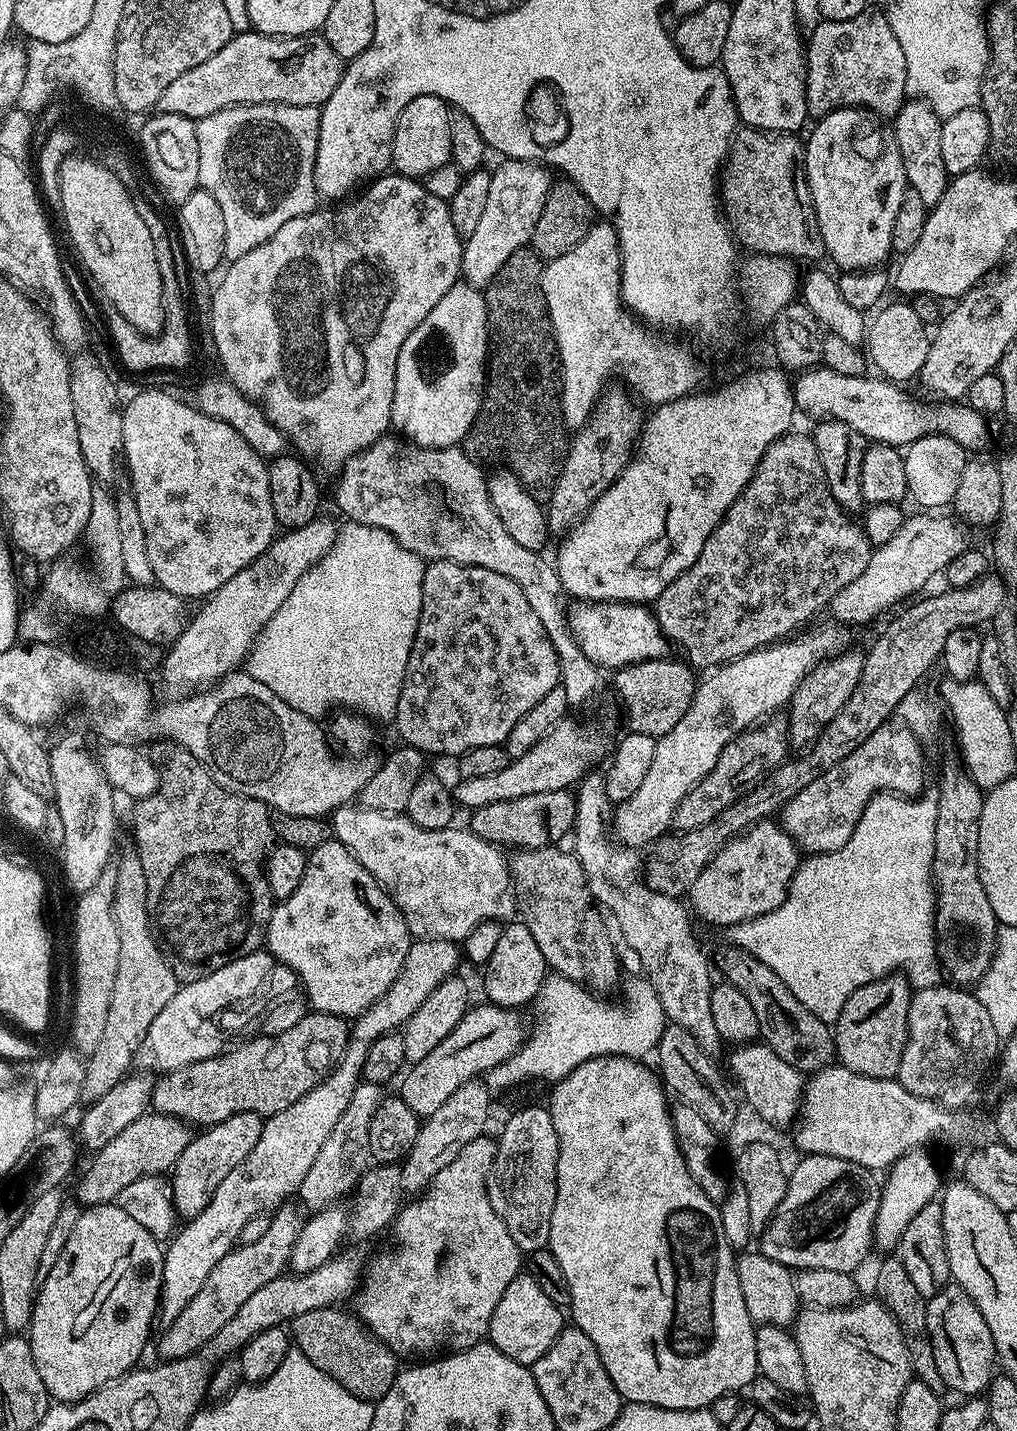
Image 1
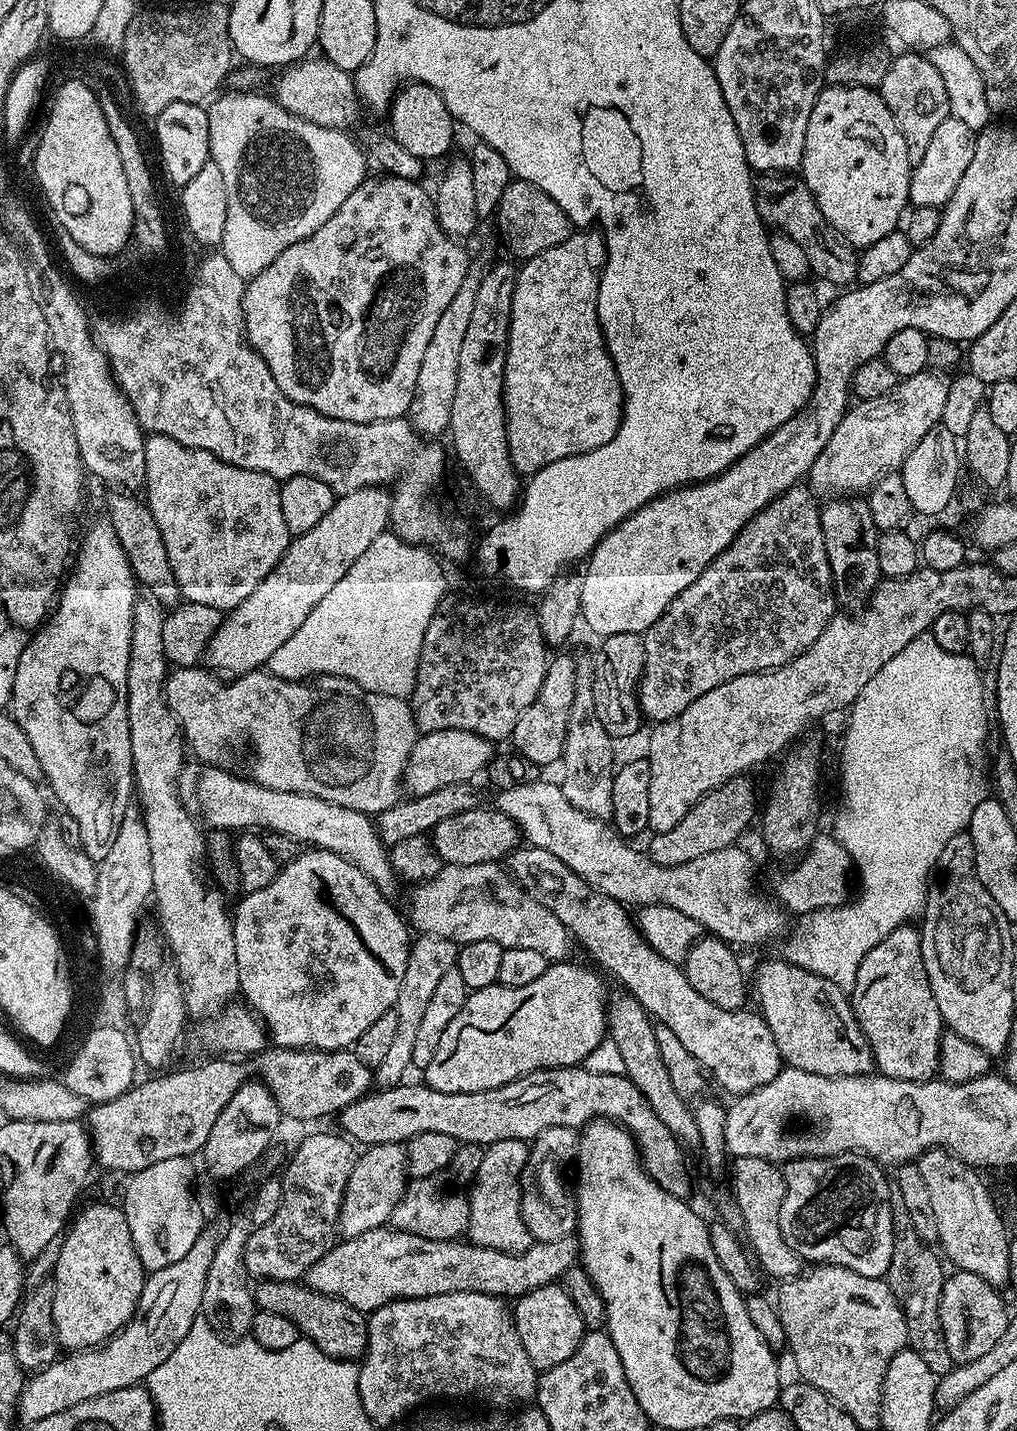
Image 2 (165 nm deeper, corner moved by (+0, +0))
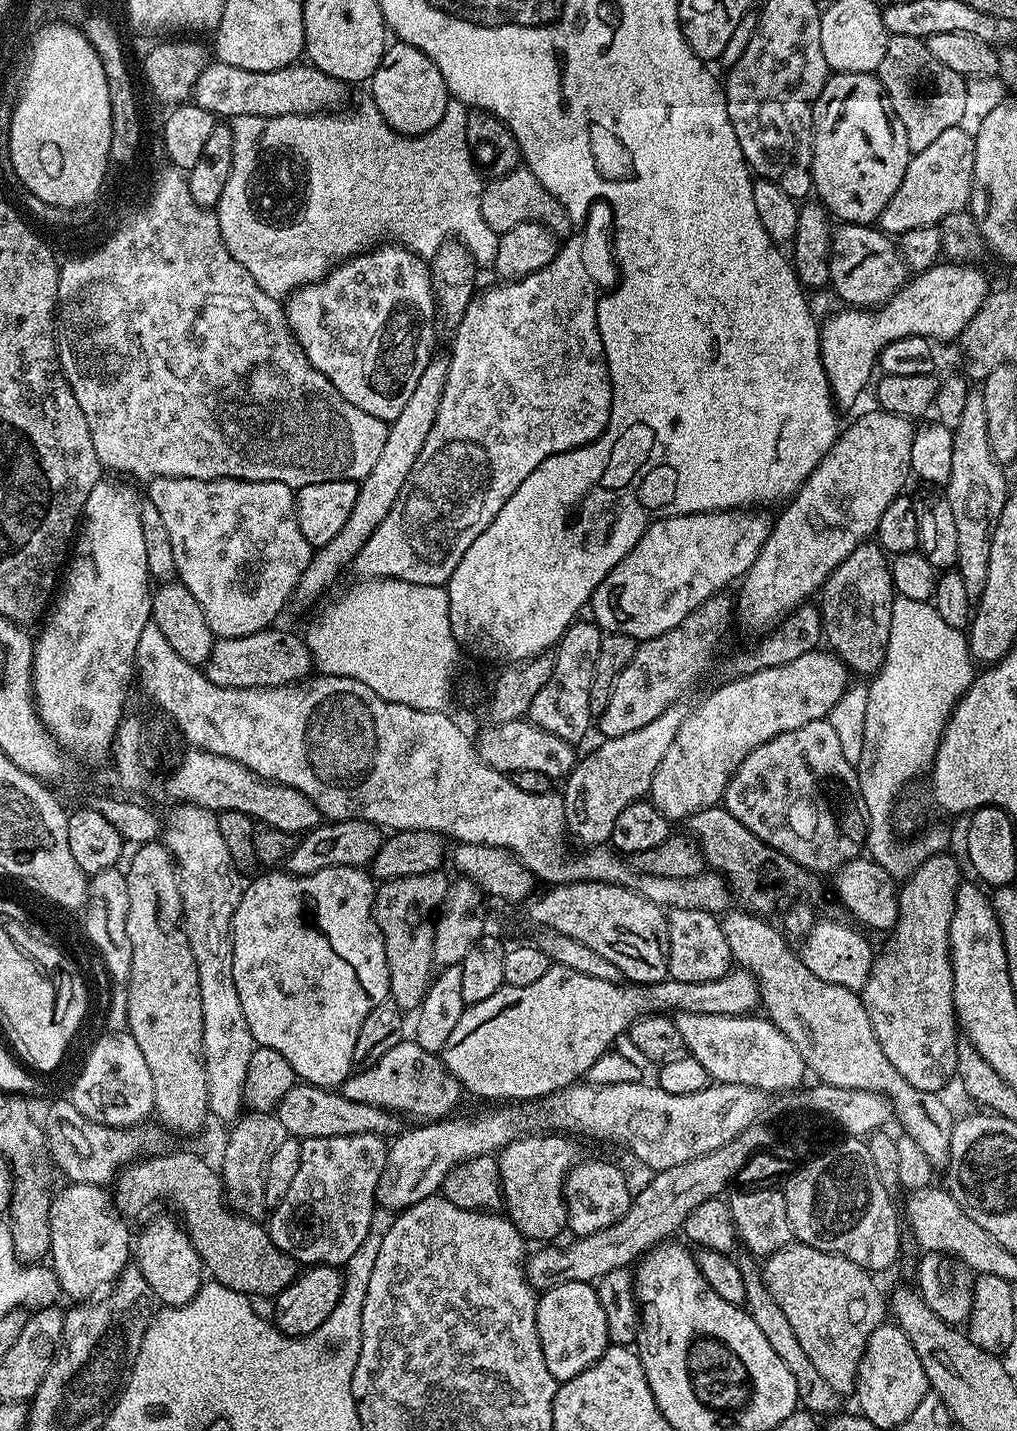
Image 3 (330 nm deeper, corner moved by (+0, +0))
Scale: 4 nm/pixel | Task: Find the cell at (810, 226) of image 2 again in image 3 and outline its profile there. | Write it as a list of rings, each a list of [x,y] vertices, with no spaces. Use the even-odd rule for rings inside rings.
[[[867,224],[840,226],[832,234],[830,254],[831,291],[853,308],[874,309],[889,300],[910,279],[910,269],[901,256],[897,241],[879,227]]]

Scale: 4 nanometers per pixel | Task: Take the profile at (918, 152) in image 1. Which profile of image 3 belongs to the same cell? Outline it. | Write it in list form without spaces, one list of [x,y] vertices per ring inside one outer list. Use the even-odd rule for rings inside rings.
[[[892,36],[886,46],[886,54],[878,71],[884,93],[892,100],[902,126],[906,126],[906,142],[909,153],[926,150],[945,130],[959,128],[962,113],[966,110],[965,77],[943,62],[938,62],[927,43],[918,36]]]

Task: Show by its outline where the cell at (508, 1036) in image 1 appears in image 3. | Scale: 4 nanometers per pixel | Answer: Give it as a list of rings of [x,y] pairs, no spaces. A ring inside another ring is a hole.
[[[553,964],[550,970],[546,970],[546,974],[542,974],[542,978],[538,978],[538,982],[532,983],[530,986],[507,986],[498,989],[494,994],[490,994],[490,998],[485,998],[483,1002],[467,1005],[462,1014],[462,1018],[458,1018],[458,1026],[454,1026],[454,1030],[450,1034],[450,1039],[446,1041],[442,1053],[444,1064],[450,1070],[450,1074],[454,1074],[456,1081],[460,1083],[461,1089],[465,1093],[473,1092],[476,1096],[481,1096],[484,1100],[496,1100],[492,1102],[512,1102],[508,1100],[540,1100],[550,1098],[556,1092],[560,1092],[563,1088],[569,1088],[571,1084],[583,1081],[584,1076],[600,1059],[604,1056],[604,1051],[611,1049],[615,1045],[616,1040],[627,1033],[628,1027],[639,1020],[642,1016],[651,1016],[653,1014],[675,1014],[677,1012],[689,1012],[690,1014],[718,1014],[719,1016],[747,1016],[755,1013],[761,1007],[760,987],[758,982],[748,973],[747,970],[736,966],[731,972],[727,972],[722,978],[714,978],[714,982],[678,982],[674,979],[663,980],[657,984],[645,984],[637,986],[631,982],[602,982],[602,978],[590,978],[590,974],[578,974],[578,970],[570,970],[561,964]]]

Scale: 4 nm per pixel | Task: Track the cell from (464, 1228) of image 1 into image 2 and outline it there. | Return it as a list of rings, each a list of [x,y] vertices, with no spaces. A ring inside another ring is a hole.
[[[503,1140],[484,1148],[484,1157],[476,1171],[476,1179],[467,1193],[467,1239],[483,1248],[499,1252],[525,1252],[533,1244],[530,1230],[520,1217],[520,1179],[528,1161],[529,1145],[522,1140]]]

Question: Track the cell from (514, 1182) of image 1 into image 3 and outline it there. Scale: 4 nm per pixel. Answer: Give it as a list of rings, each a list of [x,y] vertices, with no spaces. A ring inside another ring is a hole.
[[[583,1160],[573,1164],[564,1179],[564,1205],[568,1211],[566,1228],[576,1238],[609,1228],[622,1219],[634,1195],[633,1189],[628,1189],[628,1180],[618,1165],[608,1160]]]

